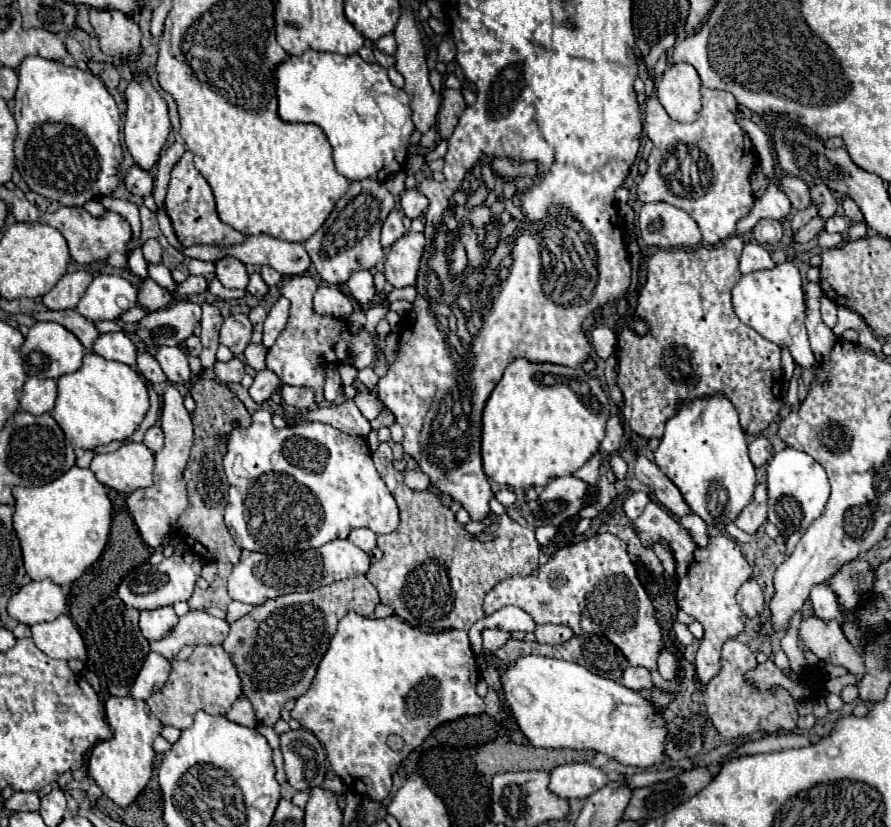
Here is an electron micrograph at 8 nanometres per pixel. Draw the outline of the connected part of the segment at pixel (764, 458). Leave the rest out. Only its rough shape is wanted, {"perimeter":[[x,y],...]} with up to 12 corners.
{"perimeter":[[764,435],[750,443],[754,467],[762,467],[772,457],[772,445]]}

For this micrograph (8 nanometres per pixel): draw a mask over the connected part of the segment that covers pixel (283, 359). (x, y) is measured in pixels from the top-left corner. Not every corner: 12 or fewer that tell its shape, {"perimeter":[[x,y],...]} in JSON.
{"perimeter":[[318,283],[282,285],[290,317],[268,349],[282,385],[324,401],[324,365],[374,367],[380,347],[366,327],[314,311]]}

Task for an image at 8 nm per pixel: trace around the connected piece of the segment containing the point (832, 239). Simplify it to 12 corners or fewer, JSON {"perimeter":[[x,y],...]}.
{"perimeter":[[826,231],[818,235],[822,249],[838,247],[844,239],[842,235],[830,235]]}

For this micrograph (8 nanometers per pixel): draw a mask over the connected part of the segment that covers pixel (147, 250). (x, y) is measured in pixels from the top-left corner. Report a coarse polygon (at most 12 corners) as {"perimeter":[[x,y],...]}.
{"perimeter":[[156,239],[142,245],[146,261],[162,261],[162,247]]}

